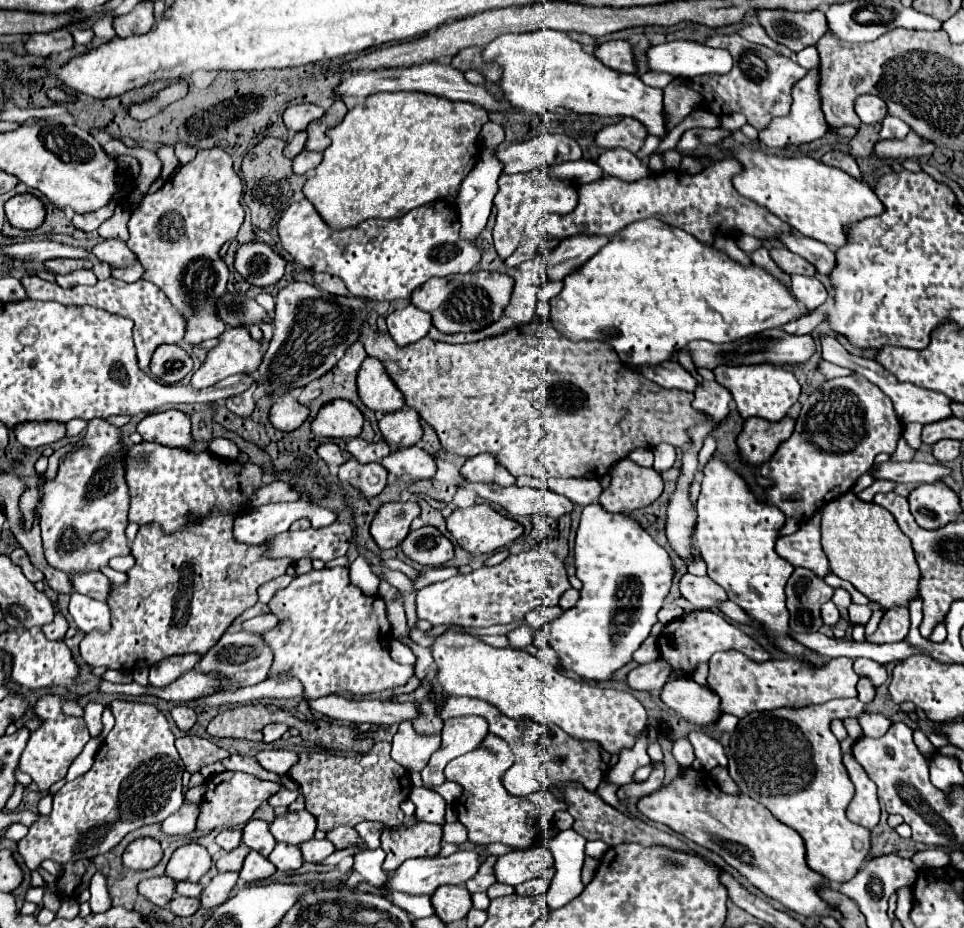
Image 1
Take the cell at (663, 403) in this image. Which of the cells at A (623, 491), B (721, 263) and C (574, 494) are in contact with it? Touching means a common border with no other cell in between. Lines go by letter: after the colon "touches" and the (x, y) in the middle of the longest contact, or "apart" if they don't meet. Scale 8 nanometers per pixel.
A: touches (616, 462)
B: touches (586, 339)
C: touches (572, 477)

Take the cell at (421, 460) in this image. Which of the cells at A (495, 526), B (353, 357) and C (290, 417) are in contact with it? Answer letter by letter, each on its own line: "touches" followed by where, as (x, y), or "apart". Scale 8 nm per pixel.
A: apart
B: apart
C: apart

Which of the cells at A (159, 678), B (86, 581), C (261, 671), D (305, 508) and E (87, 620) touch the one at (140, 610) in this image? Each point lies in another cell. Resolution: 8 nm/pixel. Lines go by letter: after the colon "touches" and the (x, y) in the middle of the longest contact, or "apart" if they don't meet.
A: touches (175, 656)
B: touches (109, 592)
C: touches (214, 646)
D: touches (240, 541)
E: touches (109, 621)

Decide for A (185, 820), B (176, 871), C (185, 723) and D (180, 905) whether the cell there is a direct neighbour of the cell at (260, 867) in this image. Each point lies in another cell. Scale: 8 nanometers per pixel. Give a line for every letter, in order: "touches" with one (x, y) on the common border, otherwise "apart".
A: apart
B: apart
C: apart
D: apart

